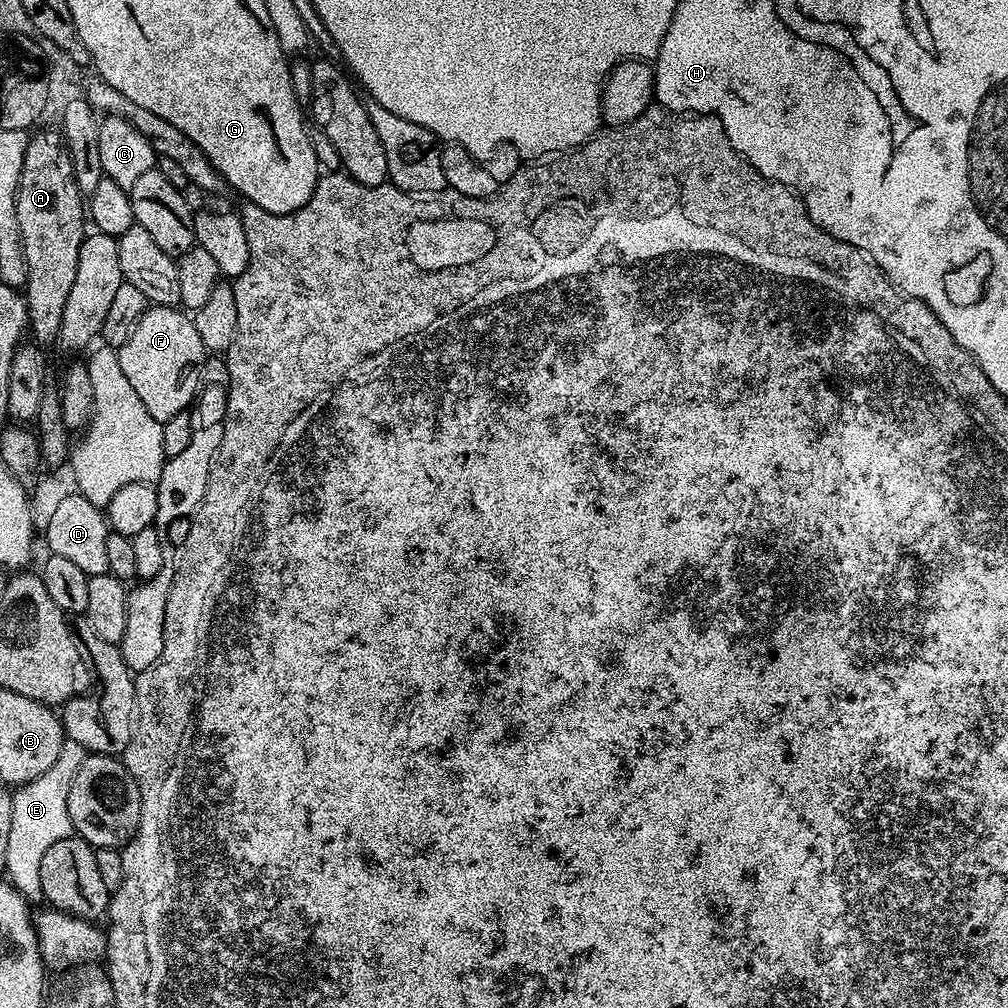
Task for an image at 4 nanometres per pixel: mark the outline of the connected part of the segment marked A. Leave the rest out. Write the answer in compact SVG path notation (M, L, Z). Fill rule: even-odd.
M56 130L44 131L48 132L33 131L29 135L17 190L18 226L21 227L21 242L28 267L28 325L30 336L33 336L31 339L40 346L55 345L59 341L62 310L66 310L66 298L70 295L70 286L74 286L74 274L78 274L78 254L86 235L86 208L74 178L74 166L68 157L68 149L64 147L64 137Z

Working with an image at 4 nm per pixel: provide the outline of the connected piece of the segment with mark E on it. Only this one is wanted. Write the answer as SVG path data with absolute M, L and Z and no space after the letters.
M65 739L58 754L58 762L54 762L54 766L46 770L46 774L34 778L28 784L19 785L12 792L14 822L10 822L10 843L6 845L6 876L12 887L28 902L44 900L42 854L46 854L46 850L50 850L54 842L62 842L62 838L73 835L68 795L74 782L74 774L78 774L85 755L84 748L78 746L78 742Z

